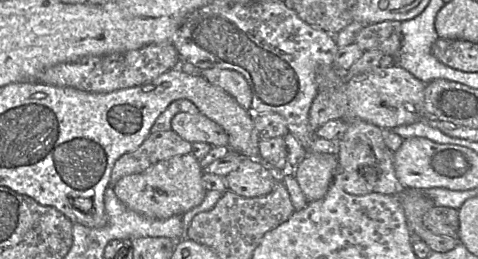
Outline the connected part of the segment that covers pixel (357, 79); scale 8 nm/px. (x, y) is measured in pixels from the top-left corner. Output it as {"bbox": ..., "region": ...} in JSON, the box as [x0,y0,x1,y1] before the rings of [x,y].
{"bbox":[309,65,425,131],"region":[[[397,65],[378,66],[346,79],[341,88],[319,90],[309,110],[309,123],[314,131],[330,120],[347,118],[360,119],[381,129],[413,124],[422,117],[425,86],[424,82]]]}

